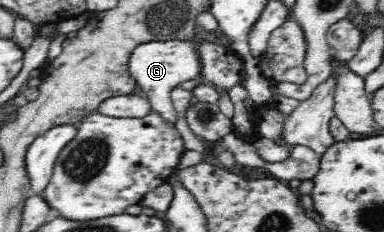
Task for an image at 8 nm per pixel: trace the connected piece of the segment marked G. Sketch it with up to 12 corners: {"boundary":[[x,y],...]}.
{"boundary":[[205,29],[187,40],[139,44],[128,71],[151,109],[177,121],[171,91],[195,80],[203,42],[228,47]]}

